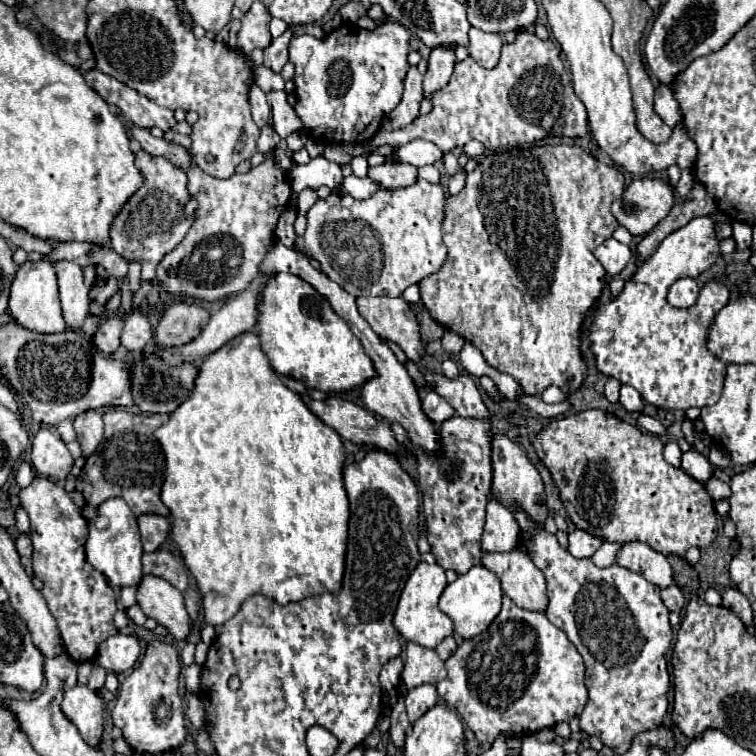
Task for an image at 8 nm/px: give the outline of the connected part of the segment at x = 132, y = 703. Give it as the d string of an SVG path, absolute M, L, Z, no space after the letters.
M153 639L147 643L143 661L121 683L115 707L111 711L115 727L123 731L123 739L139 755L155 755L163 751L177 751L185 743L187 727L183 715L183 701L179 697L179 653L173 643Z

